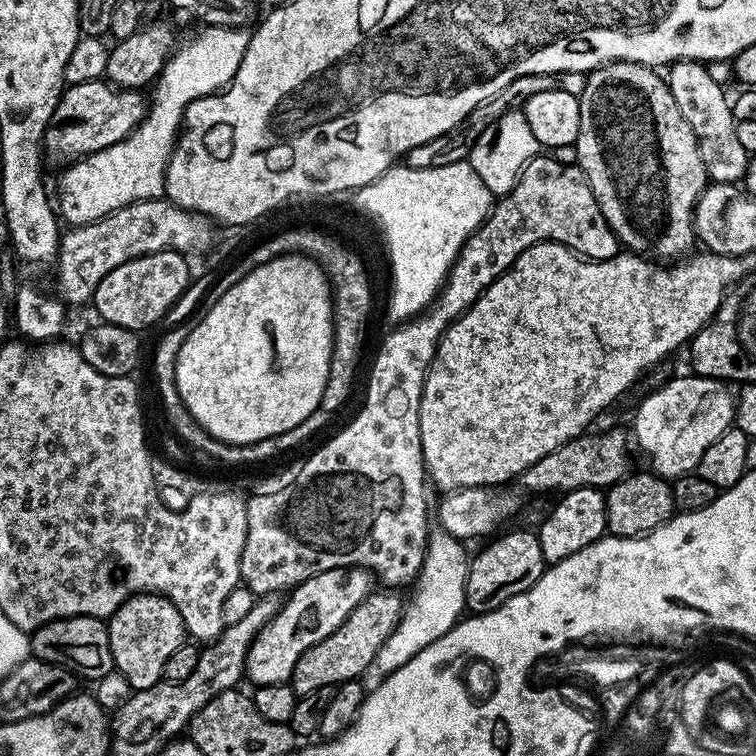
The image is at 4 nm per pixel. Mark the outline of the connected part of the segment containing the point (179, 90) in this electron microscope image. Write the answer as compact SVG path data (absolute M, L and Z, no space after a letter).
M204 26L204 29L197 34L193 40L188 40L185 42L184 46L179 46L169 55L167 63L164 64L162 71L157 76L152 90L154 90L152 96L150 94L150 101L145 111L145 116L141 120L138 127L136 127L130 136L123 139L122 142L115 143L114 146L106 147L104 150L96 151L92 155L83 156L77 161L73 161L66 169L58 184L58 198L56 197L56 204L58 207L59 215L61 219L67 221L67 225L76 227L78 225L89 224L92 221L98 221L102 217L106 217L112 212L116 212L119 209L124 208L126 205L132 204L134 201L140 200L152 200L161 199L164 196L164 186L165 186L165 170L168 168L169 158L172 156L172 152L176 145L176 137L179 135L179 130L183 125L184 112L188 108L192 100L197 100L203 96L208 96L212 92L218 92L228 87L231 84L234 74L238 70L238 66L242 66L242 58L248 52L248 41L250 39L249 33L240 26Z

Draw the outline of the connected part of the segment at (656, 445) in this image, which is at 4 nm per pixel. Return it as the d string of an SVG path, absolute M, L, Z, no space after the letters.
M687 374L661 386L657 392L652 392L636 408L636 417L632 420L631 435L634 444L644 451L649 460L651 471L665 478L675 478L695 473L702 454L713 442L718 442L728 428L733 427L736 418L737 397L727 383L722 380L711 380L708 376Z

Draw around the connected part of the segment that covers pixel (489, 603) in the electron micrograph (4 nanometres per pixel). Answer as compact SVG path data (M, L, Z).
M508 532L505 536L497 535L493 544L488 544L477 556L471 557L468 566L468 581L464 584L464 603L473 613L489 612L498 606L502 606L510 598L530 590L538 578L542 578L546 561L542 554L539 535L532 532Z

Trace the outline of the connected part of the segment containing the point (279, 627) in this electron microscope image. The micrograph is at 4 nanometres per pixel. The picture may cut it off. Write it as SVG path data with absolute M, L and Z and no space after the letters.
M335 568L329 572L320 572L316 576L311 576L306 582L297 584L295 588L287 593L284 605L276 612L276 617L269 619L264 627L256 633L252 639L252 645L248 647L248 656L244 659L244 672L246 676L253 680L253 685L261 684L282 684L291 681L292 671L295 663L308 647L322 642L328 635L338 630L351 611L364 600L365 589L360 589L360 584L356 581L357 573L352 570Z

